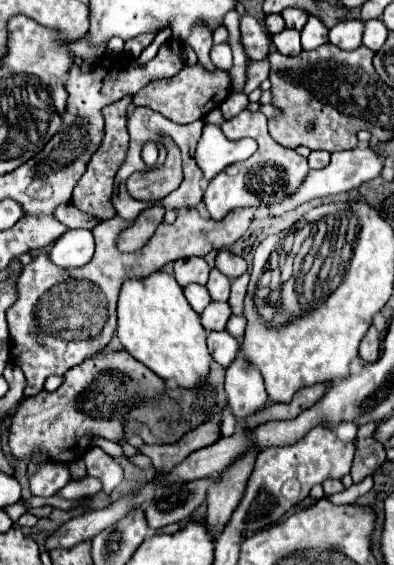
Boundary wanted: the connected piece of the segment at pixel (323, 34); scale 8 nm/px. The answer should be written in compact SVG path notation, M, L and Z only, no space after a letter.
M310 16L302 30L302 50L314 50L326 42L328 42L328 28L316 16Z

